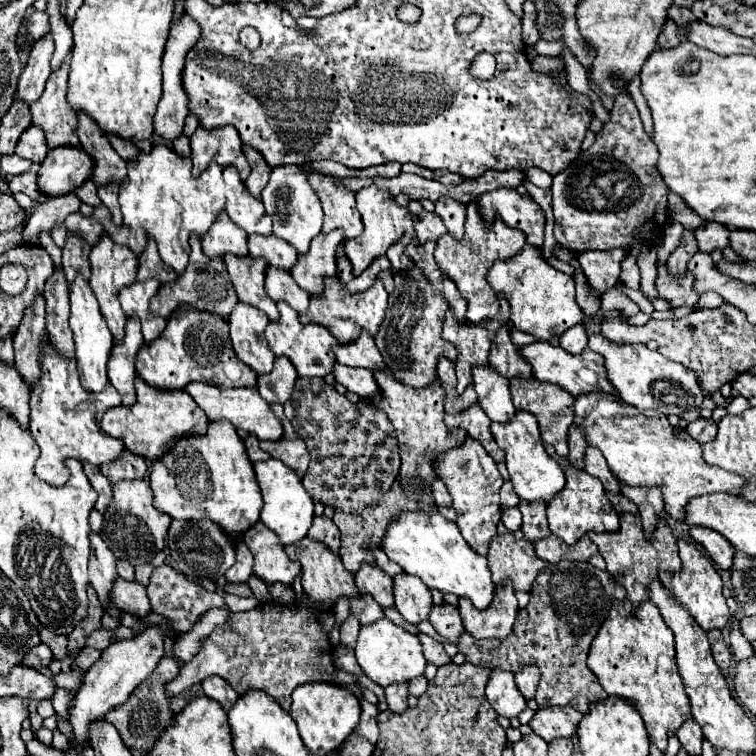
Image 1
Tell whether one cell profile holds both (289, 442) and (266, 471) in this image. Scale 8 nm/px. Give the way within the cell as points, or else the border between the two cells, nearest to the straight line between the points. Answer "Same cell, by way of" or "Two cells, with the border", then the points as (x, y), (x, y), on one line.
Two cells, with the border (272, 457), (282, 460), (287, 466), (293, 468), (293, 470), (295, 470), (295, 472), (297, 472), (297, 474), (302, 479)

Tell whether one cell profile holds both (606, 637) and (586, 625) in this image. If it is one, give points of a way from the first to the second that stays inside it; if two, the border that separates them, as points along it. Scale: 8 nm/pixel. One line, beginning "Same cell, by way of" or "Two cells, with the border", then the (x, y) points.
Two cells, with the border (608, 696), (595, 673), (587, 666), (587, 654), (589, 653), (593, 638), (595, 638), (605, 618), (609, 615), (613, 602), (626, 599)

